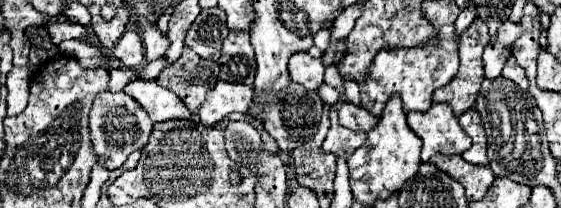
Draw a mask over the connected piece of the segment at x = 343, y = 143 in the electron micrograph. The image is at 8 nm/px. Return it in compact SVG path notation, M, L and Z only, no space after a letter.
M336 109L330 111L330 121L332 121L332 125L330 125L330 131L328 131L328 135L326 135L324 143L322 143L322 149L330 151L330 153L334 153L338 157L348 159L358 147L364 145L366 133L358 133L358 131L350 131L350 129L342 127L338 123Z

